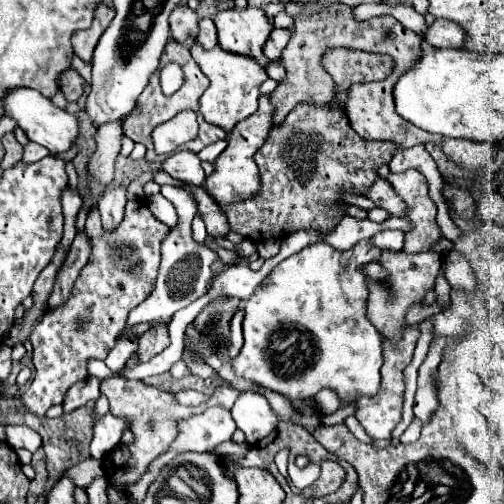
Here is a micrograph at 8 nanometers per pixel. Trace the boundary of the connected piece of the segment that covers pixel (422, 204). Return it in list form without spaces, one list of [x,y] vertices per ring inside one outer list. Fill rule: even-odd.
[[[406,170],[400,174],[390,174],[388,182],[394,186],[398,196],[408,204],[410,212],[406,218],[414,222],[414,230],[406,232],[404,252],[420,254],[434,248],[442,238],[442,232],[436,224],[436,206],[428,198],[428,182],[418,170]]]

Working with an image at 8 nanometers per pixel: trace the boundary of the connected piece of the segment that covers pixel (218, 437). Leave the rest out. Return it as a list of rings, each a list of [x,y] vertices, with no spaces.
[[[212,406],[212,408],[206,408],[202,414],[190,416],[186,420],[180,420],[178,422],[178,436],[172,442],[172,446],[168,448],[168,452],[164,452],[160,458],[156,458],[156,462],[152,462],[152,466],[148,466],[148,474],[144,474],[144,478],[140,478],[140,482],[134,482],[132,486],[128,486],[128,490],[126,490],[128,500],[130,502],[142,502],[146,498],[146,492],[148,492],[150,484],[160,476],[160,470],[170,466],[172,460],[178,454],[184,454],[184,452],[208,452],[208,450],[216,448],[218,444],[230,440],[234,432],[236,432],[236,424],[234,424],[234,420],[230,416],[230,410],[226,410],[222,406]]]

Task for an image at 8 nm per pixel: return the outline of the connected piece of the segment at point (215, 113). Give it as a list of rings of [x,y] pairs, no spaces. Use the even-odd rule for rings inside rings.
[[[194,44],[190,52],[192,52],[194,60],[198,62],[200,70],[210,80],[210,86],[200,100],[200,112],[206,122],[216,124],[216,126],[224,128],[226,132],[230,132],[240,120],[252,116],[258,110],[258,96],[260,96],[258,88],[268,78],[266,70],[256,60],[244,58],[244,56],[238,56],[232,52],[228,54],[220,46],[214,46],[212,50],[204,50],[200,44]]]

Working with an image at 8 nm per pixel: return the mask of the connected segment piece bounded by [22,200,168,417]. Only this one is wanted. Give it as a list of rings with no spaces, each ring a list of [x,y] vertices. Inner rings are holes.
[[[130,200],[125,207],[124,220],[120,222],[120,226],[116,226],[116,230],[104,230],[98,208],[92,208],[88,212],[88,220],[86,220],[86,234],[88,234],[88,242],[92,246],[92,254],[90,254],[90,260],[84,266],[84,270],[80,270],[80,276],[74,284],[70,298],[54,310],[47,310],[41,323],[34,328],[30,336],[36,374],[30,388],[24,392],[22,402],[32,414],[39,417],[45,416],[50,407],[62,404],[68,388],[74,382],[84,380],[88,376],[86,364],[90,358],[104,360],[108,356],[108,352],[116,344],[116,338],[120,336],[120,332],[126,326],[130,310],[136,308],[140,302],[144,302],[144,298],[148,298],[148,294],[152,292],[152,286],[156,282],[156,274],[158,274],[158,266],[160,266],[160,244],[168,236],[168,226],[164,226],[160,220],[156,220],[156,216],[148,210],[144,200]]]

